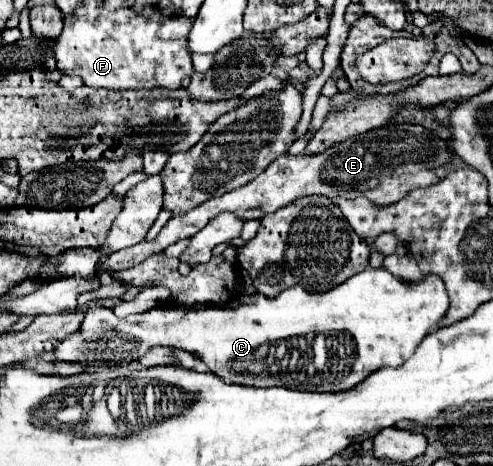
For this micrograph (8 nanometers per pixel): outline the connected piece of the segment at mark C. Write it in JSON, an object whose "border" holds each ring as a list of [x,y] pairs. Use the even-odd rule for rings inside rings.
{"border":[[[367,267],[359,275],[347,279],[325,293],[305,293],[303,287],[295,285],[281,291],[275,299],[261,297],[259,293],[247,295],[239,299],[235,307],[207,307],[207,309],[187,309],[187,307],[169,307],[169,309],[151,309],[135,317],[135,323],[123,323],[119,327],[107,327],[105,323],[93,325],[93,329],[79,329],[77,333],[65,337],[61,345],[55,349],[57,361],[69,363],[123,363],[135,361],[145,355],[145,351],[153,345],[171,345],[177,349],[185,349],[197,357],[201,357],[209,371],[219,375],[227,383],[237,385],[283,385],[289,389],[307,389],[307,391],[339,391],[351,389],[373,373],[379,367],[399,367],[407,361],[423,337],[439,327],[443,317],[449,311],[449,295],[445,283],[439,275],[429,273],[419,281],[403,281],[391,275],[385,267],[373,269]],[[323,335],[327,339],[327,359],[319,369],[315,359],[311,359],[311,341]]]}

